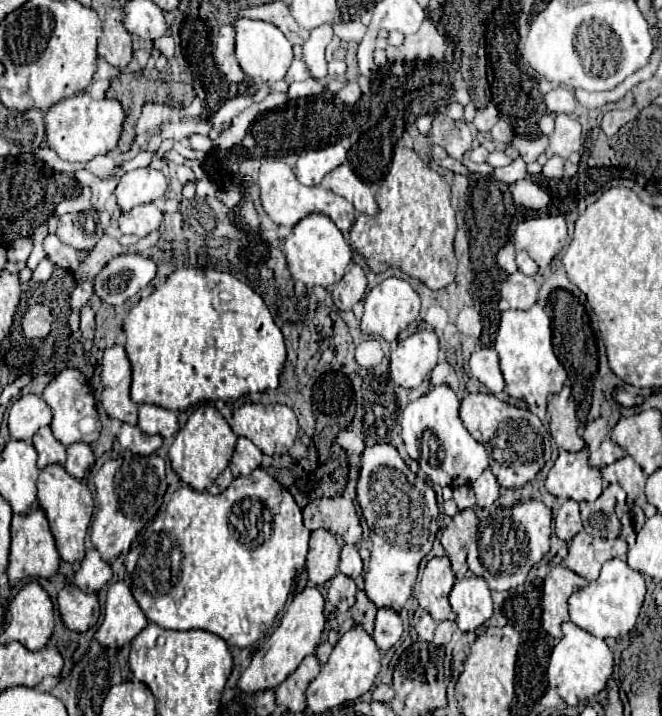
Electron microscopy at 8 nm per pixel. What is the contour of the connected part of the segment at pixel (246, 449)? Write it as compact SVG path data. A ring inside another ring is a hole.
M239 437L229 467L235 477L249 475L253 469L261 465L261 459L263 459L263 453L259 451L259 447L255 447L247 437Z

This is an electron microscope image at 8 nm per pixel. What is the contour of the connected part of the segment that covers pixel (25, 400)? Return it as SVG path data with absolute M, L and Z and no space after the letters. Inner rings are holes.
M25 395L13 401L9 409L9 433L17 441L29 441L41 427L53 419L49 405L37 395Z

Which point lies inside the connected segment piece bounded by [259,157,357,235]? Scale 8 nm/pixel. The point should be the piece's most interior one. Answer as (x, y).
(286, 201)

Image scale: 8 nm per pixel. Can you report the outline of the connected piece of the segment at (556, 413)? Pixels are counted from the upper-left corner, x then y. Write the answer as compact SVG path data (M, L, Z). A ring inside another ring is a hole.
M565 391L561 395L555 395L549 401L549 415L551 415L551 437L555 439L557 447L565 451L581 451L585 447L585 441L577 435L577 415L575 415L575 401Z

